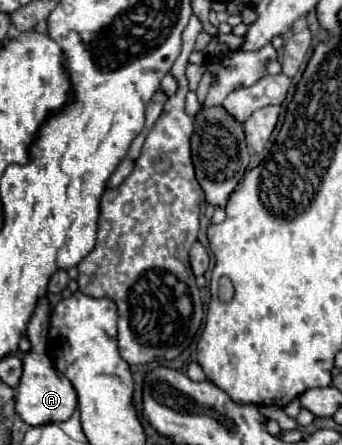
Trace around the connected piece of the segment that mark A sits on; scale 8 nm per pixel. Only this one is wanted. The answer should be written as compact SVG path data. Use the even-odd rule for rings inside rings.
M42 299L34 311L34 317L28 325L28 339L32 343L30 353L26 353L22 357L24 363L24 373L18 385L18 393L16 393L16 413L22 417L22 421L26 425L46 425L46 423L60 423L70 419L70 415L74 413L76 405L78 405L78 397L76 391L72 387L72 383L54 367L54 363L50 361L48 353L46 353L46 339L48 335L48 323L50 323L50 309L48 309L48 301Z

